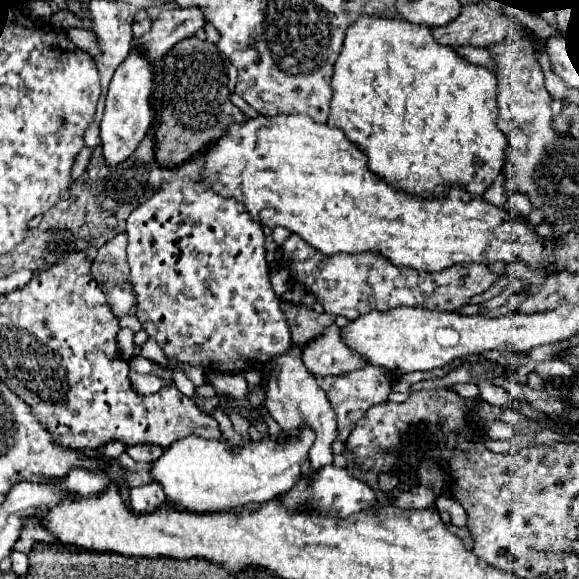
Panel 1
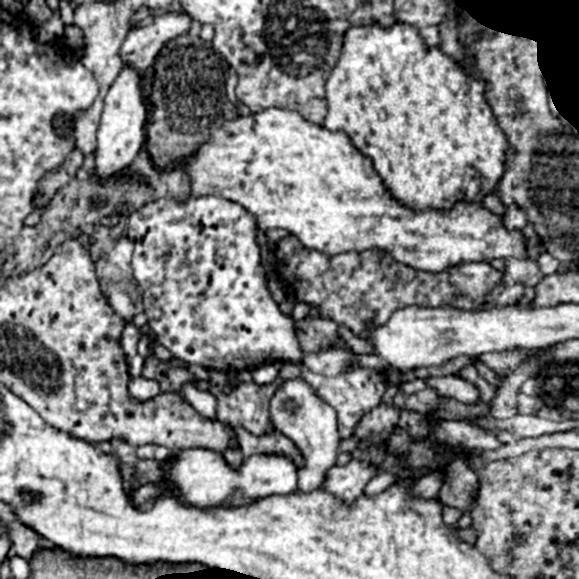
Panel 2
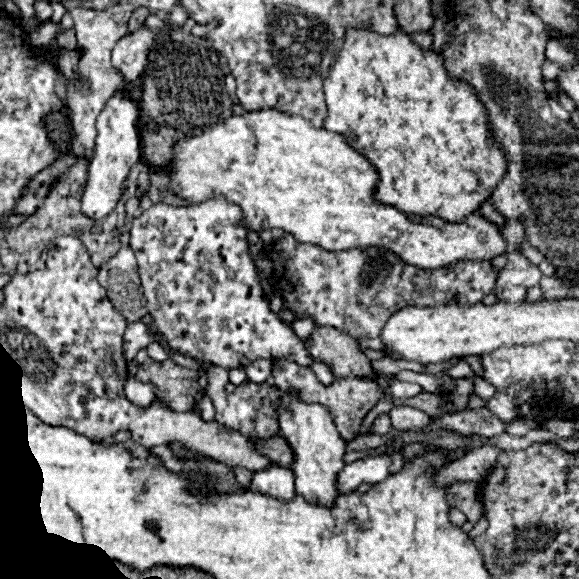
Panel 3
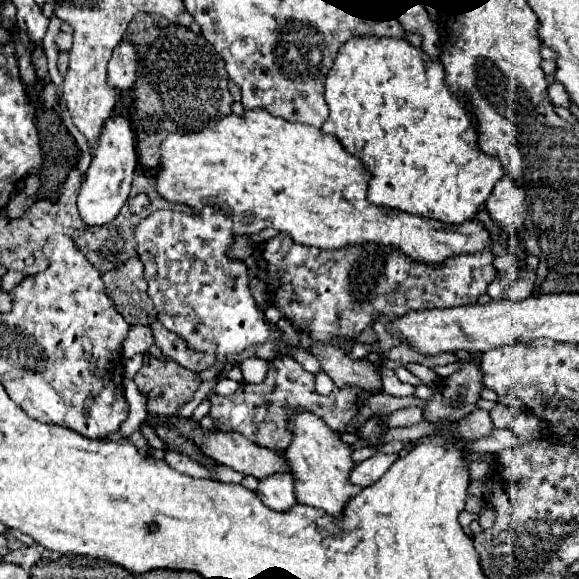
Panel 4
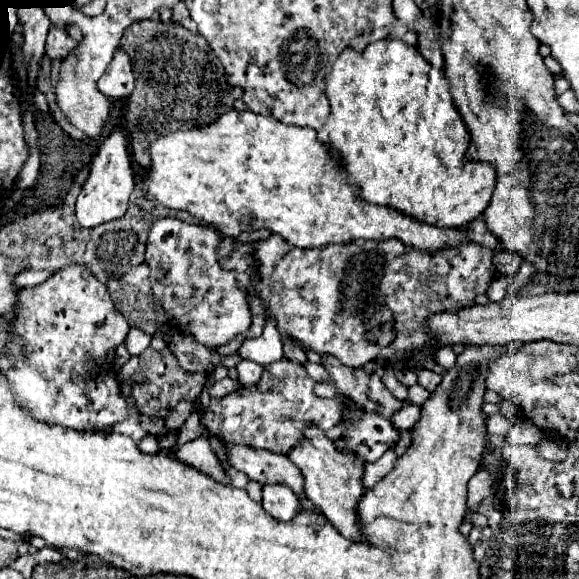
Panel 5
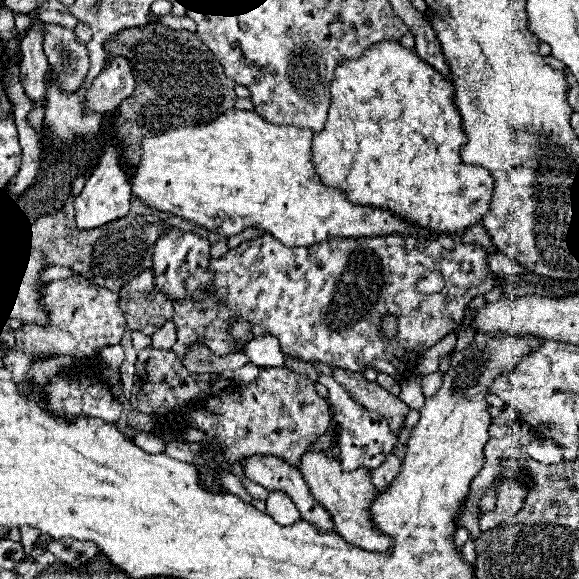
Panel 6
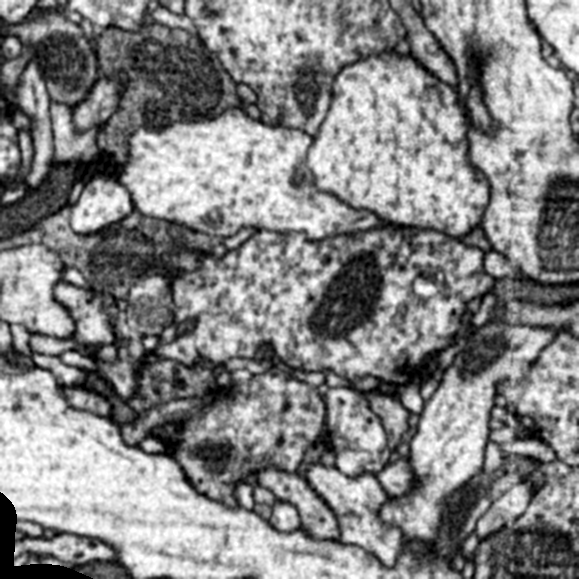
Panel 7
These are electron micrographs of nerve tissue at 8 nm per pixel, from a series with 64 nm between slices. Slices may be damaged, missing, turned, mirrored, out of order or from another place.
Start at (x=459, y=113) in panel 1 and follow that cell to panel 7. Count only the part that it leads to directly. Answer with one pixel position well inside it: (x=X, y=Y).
(x=395, y=142)

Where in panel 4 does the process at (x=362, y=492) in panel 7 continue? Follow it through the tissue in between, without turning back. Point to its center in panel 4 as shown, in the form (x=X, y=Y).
(x=317, y=457)

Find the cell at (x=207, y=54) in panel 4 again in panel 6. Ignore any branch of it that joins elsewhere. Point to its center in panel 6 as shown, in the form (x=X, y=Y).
(x=180, y=81)

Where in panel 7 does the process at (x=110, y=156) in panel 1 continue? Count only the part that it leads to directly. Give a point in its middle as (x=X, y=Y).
(x=104, y=203)

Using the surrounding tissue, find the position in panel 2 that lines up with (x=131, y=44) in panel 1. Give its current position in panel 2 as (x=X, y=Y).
(x=131, y=44)

